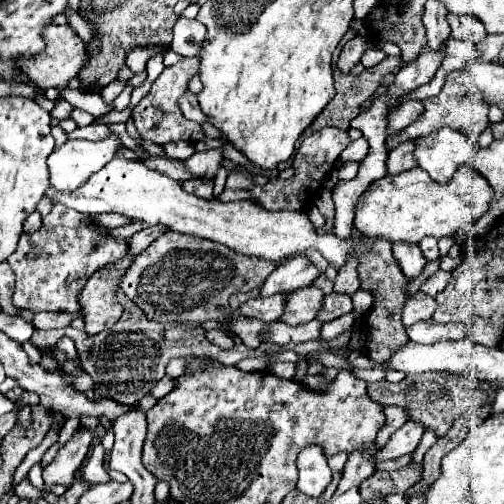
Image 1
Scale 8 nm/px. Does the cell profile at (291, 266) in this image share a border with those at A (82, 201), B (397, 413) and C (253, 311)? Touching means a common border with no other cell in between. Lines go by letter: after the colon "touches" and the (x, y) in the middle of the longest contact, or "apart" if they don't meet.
A: touches (291, 256)
B: apart
C: touches (273, 294)

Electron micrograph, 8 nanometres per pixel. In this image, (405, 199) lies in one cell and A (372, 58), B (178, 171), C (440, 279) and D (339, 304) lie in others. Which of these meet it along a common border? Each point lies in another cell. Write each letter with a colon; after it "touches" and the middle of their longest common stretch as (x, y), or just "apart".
A: apart
B: apart
C: apart
D: apart

